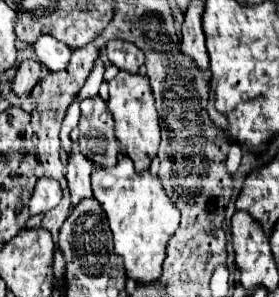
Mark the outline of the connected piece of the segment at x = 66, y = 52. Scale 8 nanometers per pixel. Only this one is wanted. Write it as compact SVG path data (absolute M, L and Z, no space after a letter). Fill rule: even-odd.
M44 34L34 42L34 50L42 64L46 64L48 70L60 72L64 66L68 66L68 58L72 54L72 48L64 46L64 42L58 42L56 38Z

